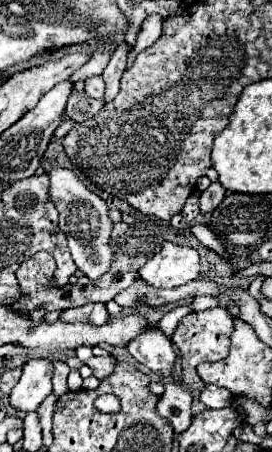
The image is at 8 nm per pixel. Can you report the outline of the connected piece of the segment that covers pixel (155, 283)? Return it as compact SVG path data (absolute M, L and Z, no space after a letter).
M165 241L161 251L139 269L139 277L157 289L185 285L199 277L199 253L191 247Z

